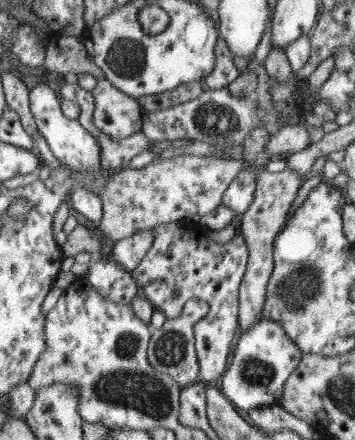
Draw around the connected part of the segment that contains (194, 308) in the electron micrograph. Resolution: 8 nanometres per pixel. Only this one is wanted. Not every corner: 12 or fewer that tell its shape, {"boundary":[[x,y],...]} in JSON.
{"boundary":[[187,302],[151,335],[149,361],[183,389],[199,380],[193,326],[209,311]]}

